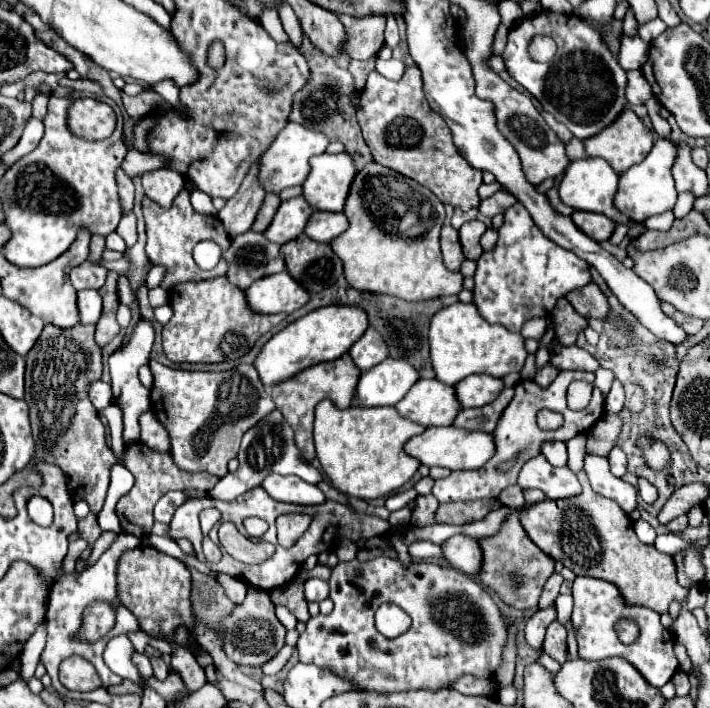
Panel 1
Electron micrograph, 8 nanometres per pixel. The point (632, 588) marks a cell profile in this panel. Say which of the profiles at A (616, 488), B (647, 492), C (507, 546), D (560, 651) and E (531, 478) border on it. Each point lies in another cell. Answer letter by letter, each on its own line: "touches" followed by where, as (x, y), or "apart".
A: touches (602, 495)
B: apart
C: touches (532, 540)
D: apart
E: touches (569, 496)

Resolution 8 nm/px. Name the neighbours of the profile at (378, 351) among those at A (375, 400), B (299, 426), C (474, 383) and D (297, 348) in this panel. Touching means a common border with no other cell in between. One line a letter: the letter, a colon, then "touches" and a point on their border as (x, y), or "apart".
A: touches (375, 364)
B: touches (354, 362)
C: apart
D: touches (359, 338)

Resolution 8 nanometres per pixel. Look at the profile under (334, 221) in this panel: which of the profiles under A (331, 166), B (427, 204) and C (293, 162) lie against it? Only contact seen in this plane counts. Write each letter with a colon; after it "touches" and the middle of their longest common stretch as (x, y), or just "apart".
A: touches (328, 211)
B: touches (345, 230)
C: apart

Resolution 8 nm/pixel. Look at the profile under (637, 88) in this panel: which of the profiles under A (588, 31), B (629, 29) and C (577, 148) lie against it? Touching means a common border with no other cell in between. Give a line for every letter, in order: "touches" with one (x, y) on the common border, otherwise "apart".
A: touches (625, 89)
B: apart
C: apart

